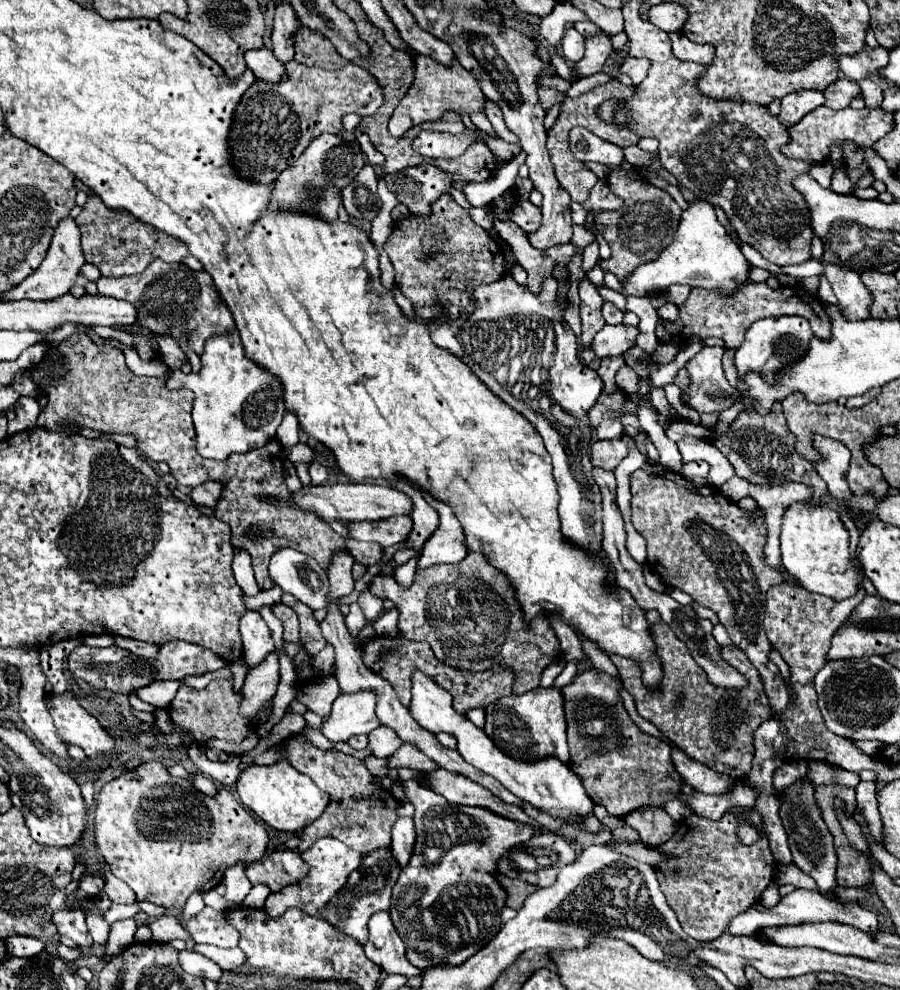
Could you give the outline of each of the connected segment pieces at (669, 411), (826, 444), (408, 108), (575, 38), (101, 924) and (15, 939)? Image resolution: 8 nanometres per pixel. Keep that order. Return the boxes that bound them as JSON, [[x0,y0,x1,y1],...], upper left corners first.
[[651,385,679,421],[813,435,851,501],[389,55,485,135],[561,27,585,63],[87,915,109,945],[3,935,43,957]]

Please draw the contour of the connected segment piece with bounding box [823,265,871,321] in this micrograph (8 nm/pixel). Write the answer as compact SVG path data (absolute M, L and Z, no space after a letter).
M823 265L823 267L825 267L825 279L831 283L831 289L837 295L845 317L849 321L867 319L871 293L867 291L867 287L863 287L859 275L839 265Z

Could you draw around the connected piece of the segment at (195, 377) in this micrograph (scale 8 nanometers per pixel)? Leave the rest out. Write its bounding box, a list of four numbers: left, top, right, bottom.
[167,331,285,459]

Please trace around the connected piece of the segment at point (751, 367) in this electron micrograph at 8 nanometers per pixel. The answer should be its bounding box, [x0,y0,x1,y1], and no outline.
[735,317,813,383]

